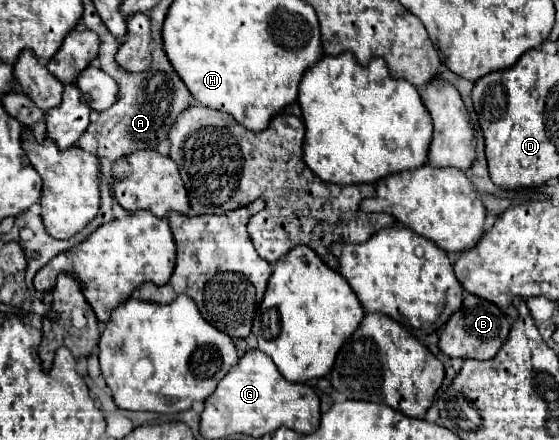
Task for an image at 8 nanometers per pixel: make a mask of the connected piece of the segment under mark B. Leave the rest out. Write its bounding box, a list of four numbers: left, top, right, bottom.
[438,294,510,360]

